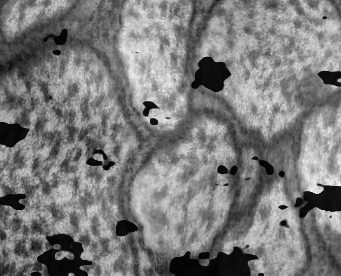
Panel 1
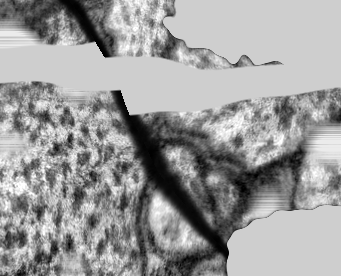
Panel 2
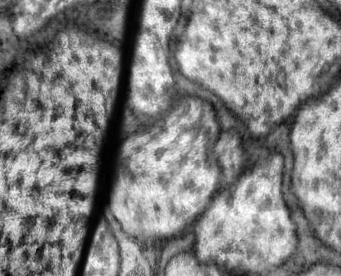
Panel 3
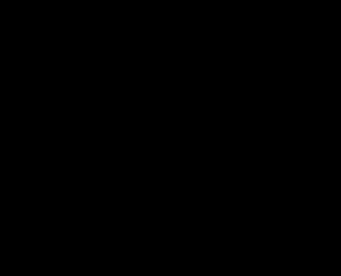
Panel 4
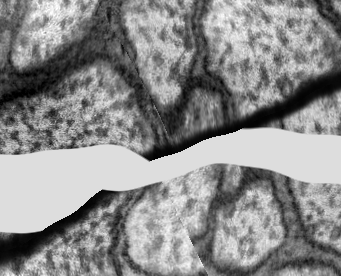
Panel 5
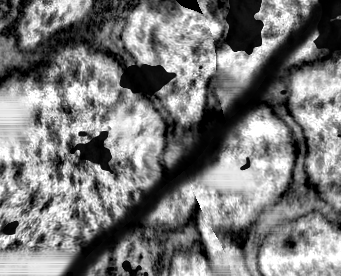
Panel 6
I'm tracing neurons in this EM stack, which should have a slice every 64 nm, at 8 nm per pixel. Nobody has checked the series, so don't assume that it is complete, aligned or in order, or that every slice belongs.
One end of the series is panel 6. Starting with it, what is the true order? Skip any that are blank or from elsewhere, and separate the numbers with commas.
6, 3, 2, 1, 5

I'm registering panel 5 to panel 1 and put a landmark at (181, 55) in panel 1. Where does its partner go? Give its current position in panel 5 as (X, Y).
(187, 22)

